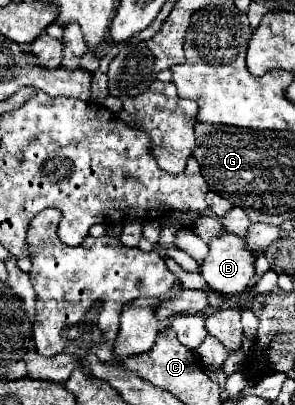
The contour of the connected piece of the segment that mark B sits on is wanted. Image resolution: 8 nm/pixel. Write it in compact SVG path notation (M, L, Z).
M222 233L208 247L210 253L200 265L206 283L222 295L242 293L256 275L256 253L246 249L246 237Z

